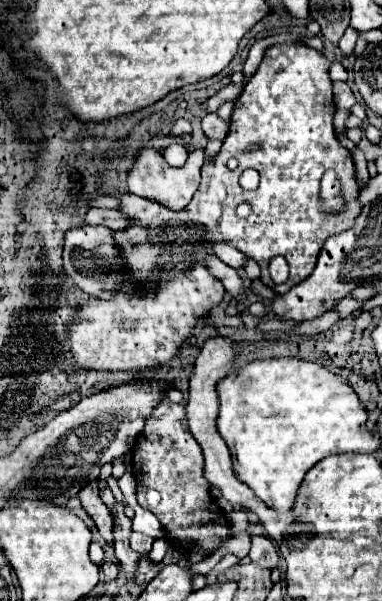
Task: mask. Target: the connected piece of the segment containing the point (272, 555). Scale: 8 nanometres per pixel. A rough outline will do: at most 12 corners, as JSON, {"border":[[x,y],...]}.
{"border":[[253,537],[249,559],[273,569],[279,553],[269,537]]}

